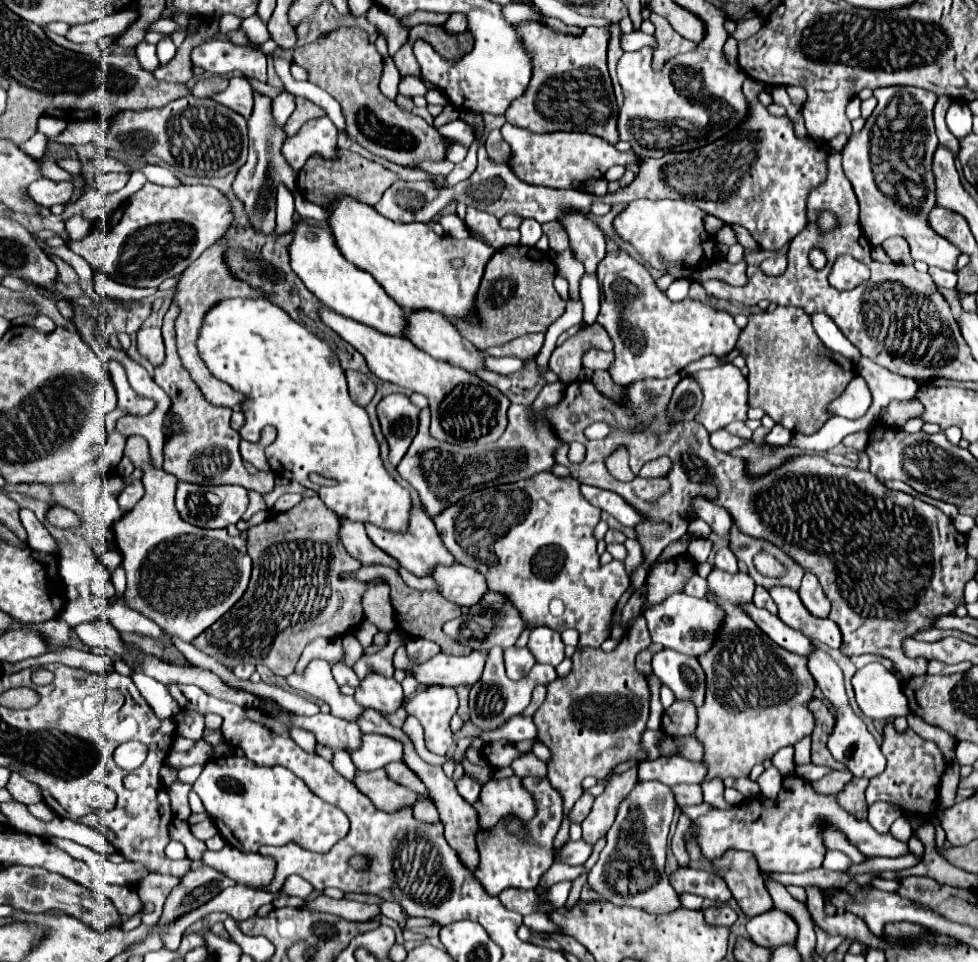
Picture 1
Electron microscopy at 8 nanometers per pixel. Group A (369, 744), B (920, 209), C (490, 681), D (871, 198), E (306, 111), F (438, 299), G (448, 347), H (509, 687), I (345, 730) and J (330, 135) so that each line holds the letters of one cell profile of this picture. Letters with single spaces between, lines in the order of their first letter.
A
B D
C H
E
F
G
I
J

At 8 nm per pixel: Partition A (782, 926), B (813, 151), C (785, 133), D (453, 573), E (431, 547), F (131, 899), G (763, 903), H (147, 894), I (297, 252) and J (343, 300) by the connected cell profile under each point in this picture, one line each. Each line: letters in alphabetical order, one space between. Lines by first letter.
A
B C
D
E
F
G
H
I J

